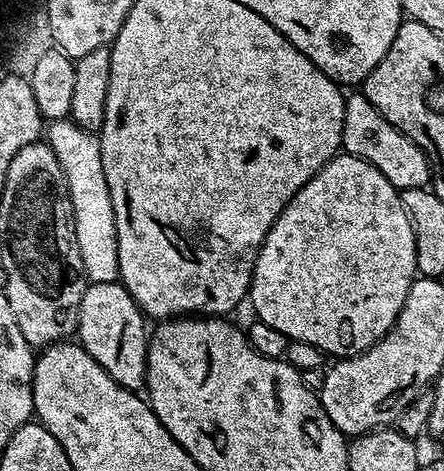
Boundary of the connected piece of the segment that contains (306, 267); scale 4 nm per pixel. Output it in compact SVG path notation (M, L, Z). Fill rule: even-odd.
M339 154L334 156L326 163L326 165L316 173L310 181L305 184L299 190L298 193L291 198L288 202L288 206L284 206L282 208L282 213L276 218L276 222L274 225L270 227L268 230L268 234L264 238L264 242L262 243L262 249L258 252L258 257L256 258L256 266L254 267L254 273L252 274L252 278L250 279L250 290L248 293L248 304L251 304L254 307L254 316L259 320L263 320L264 322L268 322L268 326L274 327L276 330L280 330L280 334L284 334L287 338L287 341L299 340L300 342L308 342L308 346L316 346L318 349L322 351L327 357L330 358L345 358L347 356L357 356L358 353L363 352L364 350L368 350L370 347L375 344L377 340L380 338L384 338L384 334L394 325L396 322L396 318L400 314L400 310L404 306L404 298L408 298L408 290L414 284L416 279L418 267L416 266L416 242L414 241L414 231L412 230L412 226L410 225L410 219L408 218L408 214L404 214L404 206L402 205L402 197L400 195L399 189L396 189L392 186L392 182L388 182L388 178L384 178L384 174L380 174L380 170L376 170L376 166L372 166L368 162L364 162L360 158L356 158L355 156L348 156L345 154Z

